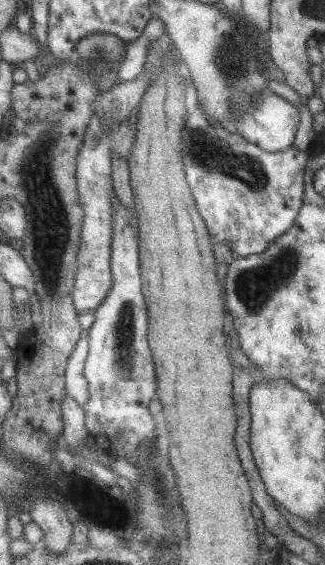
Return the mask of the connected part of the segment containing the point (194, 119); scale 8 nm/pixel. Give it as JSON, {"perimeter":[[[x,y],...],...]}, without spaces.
{"perimeter":[[[196,103],[189,110],[182,136],[182,160],[197,208],[214,242],[256,242],[232,244],[234,255],[245,257],[261,253],[269,242],[288,230],[302,206],[308,155],[294,146],[286,151],[264,151],[236,132],[209,123],[201,103]]]}

